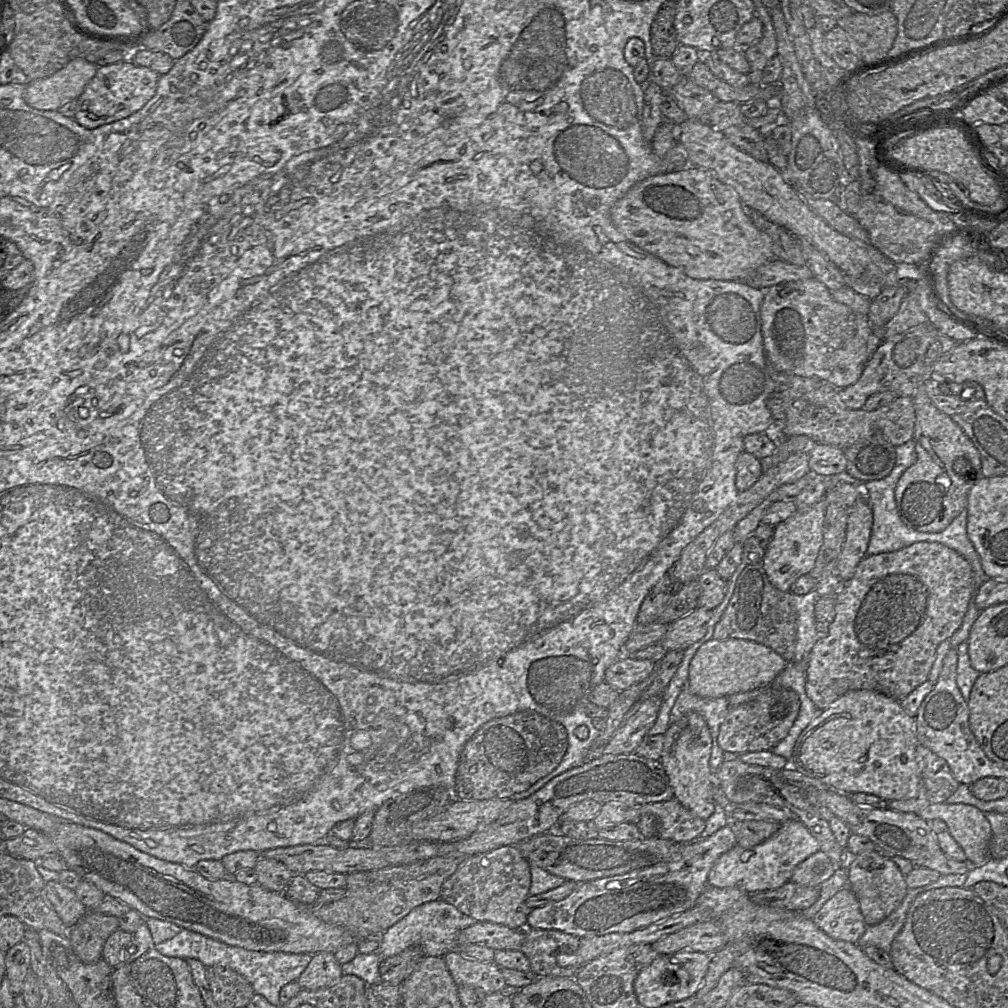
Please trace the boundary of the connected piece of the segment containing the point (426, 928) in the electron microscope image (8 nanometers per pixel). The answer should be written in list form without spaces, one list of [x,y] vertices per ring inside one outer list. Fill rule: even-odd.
[[[433,900],[412,909],[405,917],[389,927],[379,936],[377,953],[382,957],[396,955],[412,944],[421,945],[425,956],[444,956],[456,948],[459,932],[477,922],[455,906],[442,900]]]

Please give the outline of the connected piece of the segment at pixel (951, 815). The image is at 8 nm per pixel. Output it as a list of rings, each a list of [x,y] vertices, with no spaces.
[[[929,804],[917,814],[931,822],[943,820],[950,834],[961,846],[970,866],[982,866],[989,859],[989,843],[992,830],[985,814],[978,808],[967,804]]]

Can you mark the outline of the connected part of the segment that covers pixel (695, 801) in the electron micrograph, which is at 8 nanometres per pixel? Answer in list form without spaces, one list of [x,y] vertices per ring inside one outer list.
[[[698,713],[684,715],[669,725],[664,734],[660,762],[673,789],[673,798],[702,820],[707,820],[715,811],[715,777],[709,761],[712,739],[705,719]]]

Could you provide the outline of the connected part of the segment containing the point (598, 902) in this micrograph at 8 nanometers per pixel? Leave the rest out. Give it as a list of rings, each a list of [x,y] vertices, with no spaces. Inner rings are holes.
[[[726,825],[706,839],[683,844],[680,858],[675,862],[580,883],[566,898],[531,909],[526,927],[558,930],[584,938],[630,933],[692,909],[708,885],[711,868],[737,841],[730,825]]]

